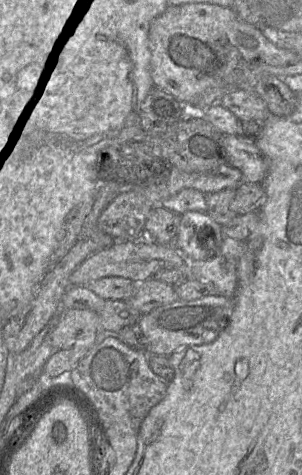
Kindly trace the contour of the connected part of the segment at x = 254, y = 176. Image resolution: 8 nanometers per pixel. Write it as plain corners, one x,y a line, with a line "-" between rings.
224,135
226,162
239,169
242,173
242,182
262,183
268,164
267,160
257,147
255,138
243,135

